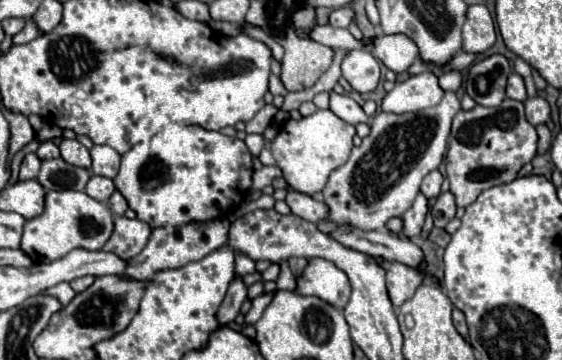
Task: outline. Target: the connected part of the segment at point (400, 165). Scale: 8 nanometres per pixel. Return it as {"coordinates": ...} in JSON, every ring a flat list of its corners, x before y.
{"coordinates":[[446,92,440,104,422,112,392,116,378,112,372,118,370,134,362,140,346,164,330,174,322,190,328,206,326,220,338,226,360,230,380,230,394,216,402,216,416,198,422,178,442,164,448,148,448,134,454,114,460,110,460,100,454,92]]}

